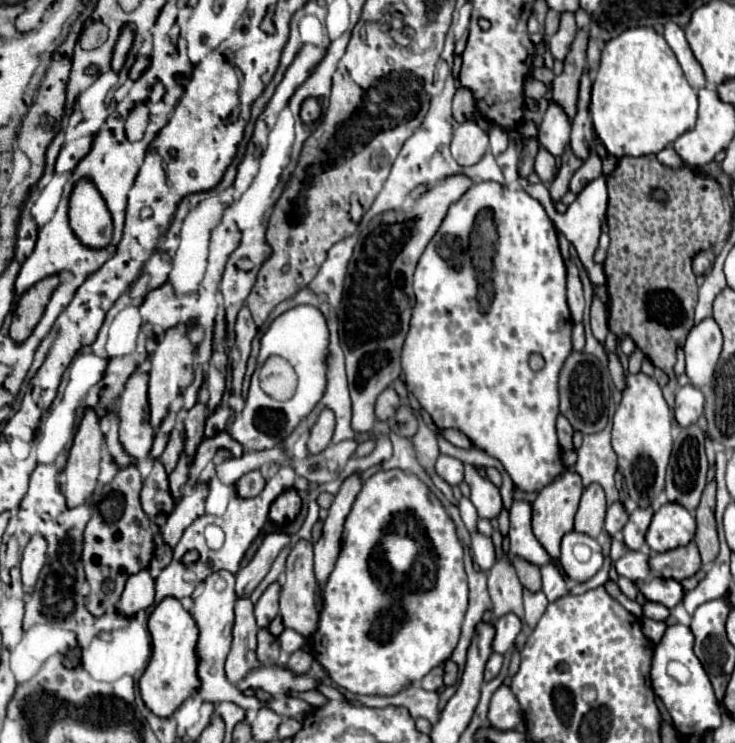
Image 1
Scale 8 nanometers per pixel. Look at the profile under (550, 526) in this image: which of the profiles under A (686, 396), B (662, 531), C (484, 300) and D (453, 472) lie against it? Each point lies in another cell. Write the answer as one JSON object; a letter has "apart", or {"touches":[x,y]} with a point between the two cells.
{"A":"apart","B":"apart","C":{"touches":[552,481]},"D":"apart"}

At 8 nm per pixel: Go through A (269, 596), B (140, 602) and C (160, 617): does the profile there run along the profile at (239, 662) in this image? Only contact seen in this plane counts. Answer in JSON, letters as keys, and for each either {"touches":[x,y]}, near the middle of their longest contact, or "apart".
{"A":{"touches":[254,617]},"B":"apart","C":"apart"}

